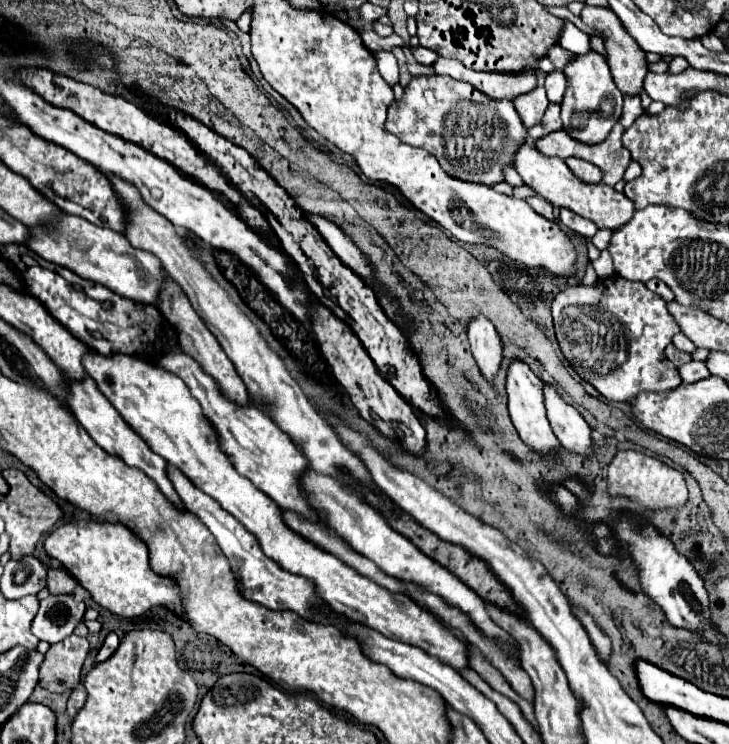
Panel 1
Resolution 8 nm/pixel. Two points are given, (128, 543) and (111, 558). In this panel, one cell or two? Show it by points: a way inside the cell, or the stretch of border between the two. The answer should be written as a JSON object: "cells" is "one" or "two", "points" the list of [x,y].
{"cells":"one","points":[[110,553]]}

